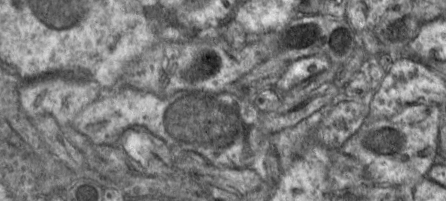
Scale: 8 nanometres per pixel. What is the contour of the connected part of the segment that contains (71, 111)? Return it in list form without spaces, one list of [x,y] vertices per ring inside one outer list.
[[[45,76],[20,83],[19,107],[25,115],[34,118],[50,114],[60,127],[72,124],[74,118],[89,104],[99,98],[106,87],[94,80],[74,80],[69,77]]]

